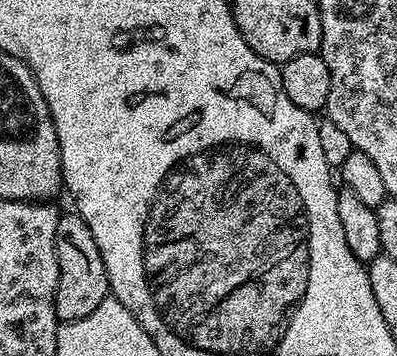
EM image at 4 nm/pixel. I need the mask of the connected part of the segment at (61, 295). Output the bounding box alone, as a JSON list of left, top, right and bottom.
[55,211,109,322]

